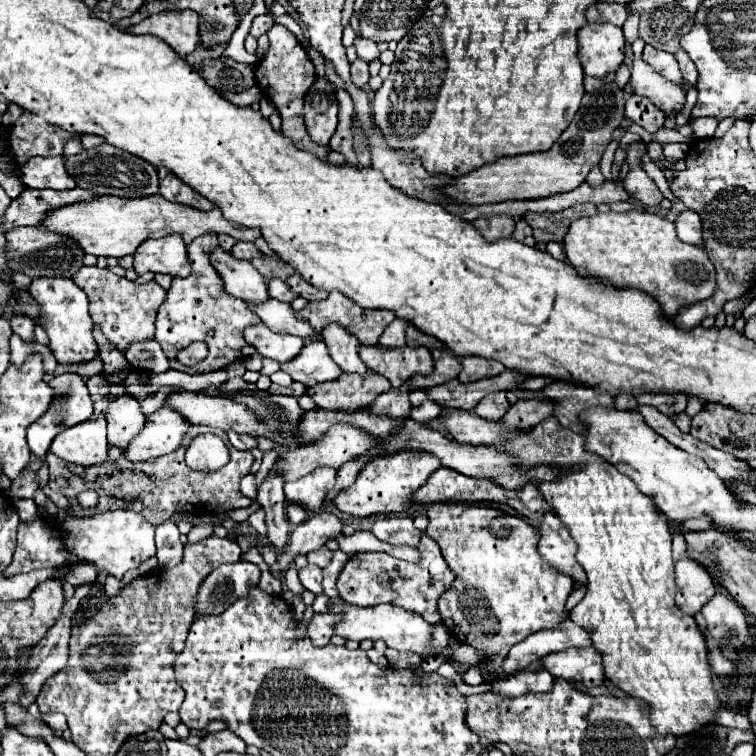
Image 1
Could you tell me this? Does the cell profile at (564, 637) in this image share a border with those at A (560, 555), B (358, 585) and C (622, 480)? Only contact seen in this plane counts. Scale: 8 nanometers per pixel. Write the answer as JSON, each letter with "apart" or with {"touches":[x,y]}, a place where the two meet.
{"A":"apart","B":"apart","C":{"touches":[582,628]}}

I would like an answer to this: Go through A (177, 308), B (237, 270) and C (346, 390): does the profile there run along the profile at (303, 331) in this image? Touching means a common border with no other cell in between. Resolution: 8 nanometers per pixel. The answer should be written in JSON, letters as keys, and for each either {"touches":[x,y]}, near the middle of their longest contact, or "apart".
{"A":{"touches":[254,313]},"B":{"touches":[259,302]},"C":"apart"}

